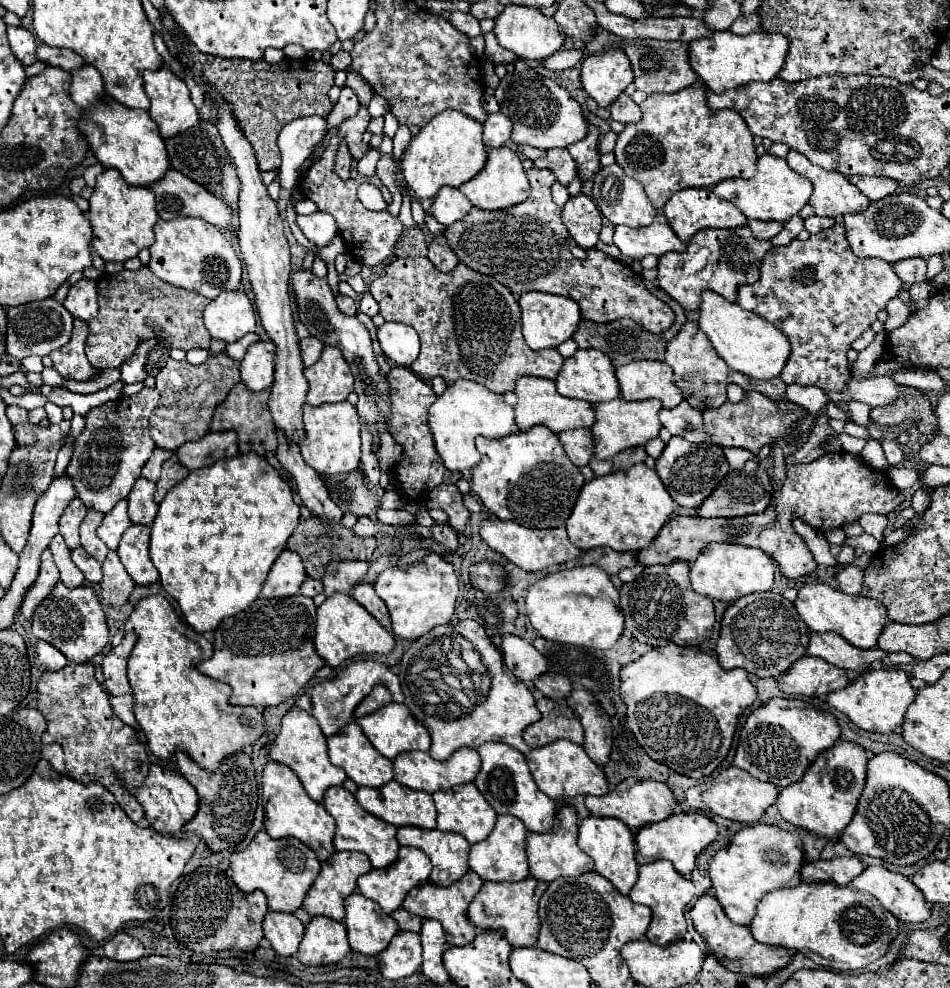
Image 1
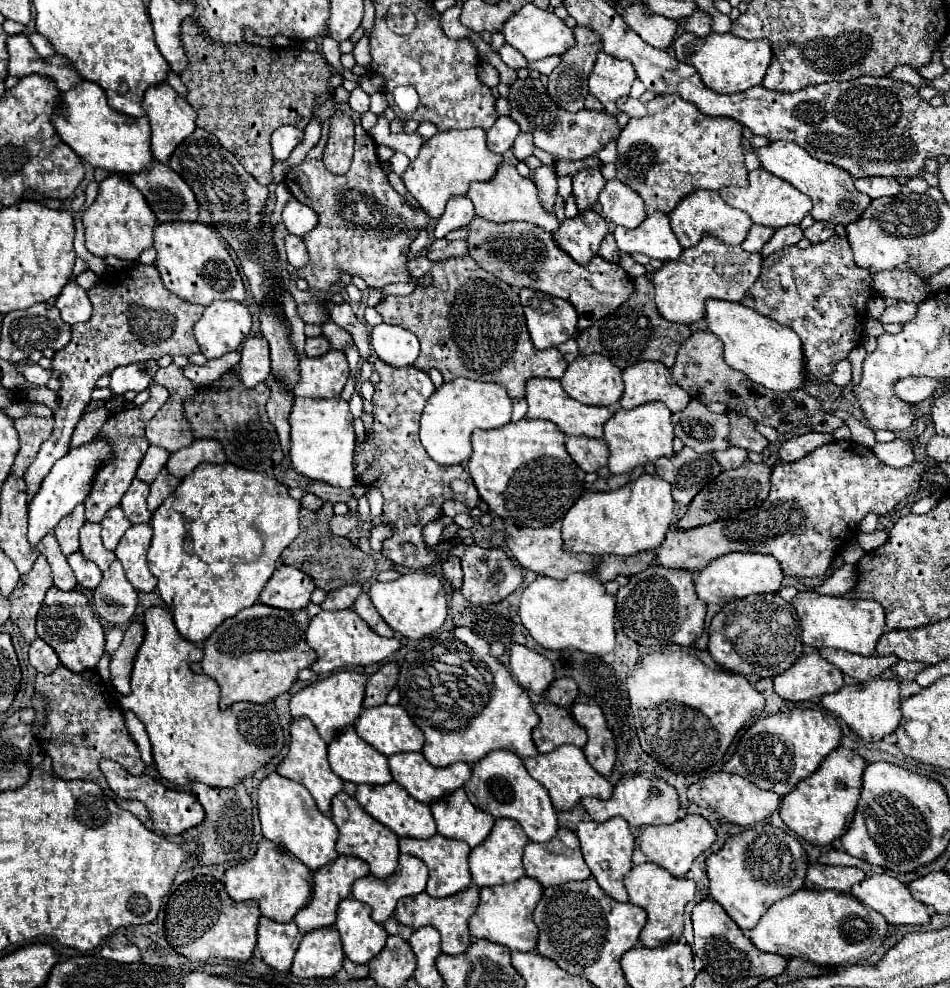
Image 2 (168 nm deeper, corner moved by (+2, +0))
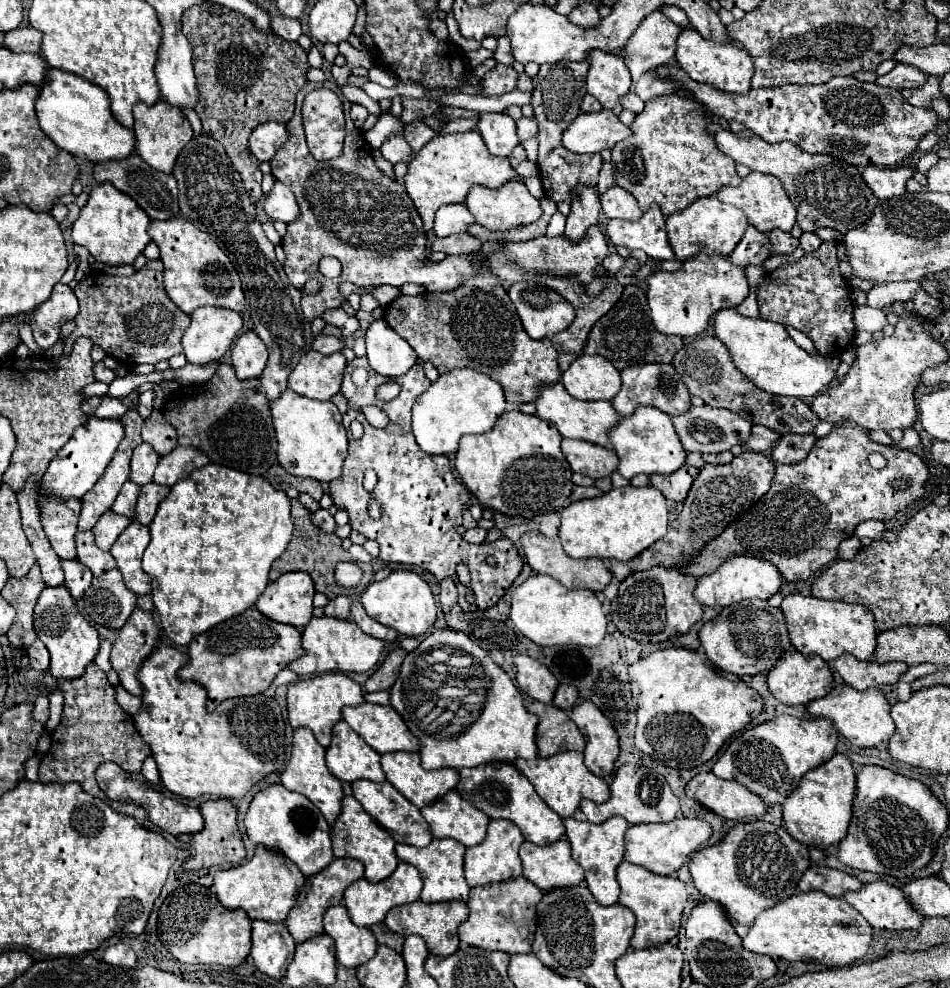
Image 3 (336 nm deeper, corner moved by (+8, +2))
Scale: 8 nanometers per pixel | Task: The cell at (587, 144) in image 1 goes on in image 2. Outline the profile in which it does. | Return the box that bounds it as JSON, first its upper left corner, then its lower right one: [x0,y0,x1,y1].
[572,168,604,212]

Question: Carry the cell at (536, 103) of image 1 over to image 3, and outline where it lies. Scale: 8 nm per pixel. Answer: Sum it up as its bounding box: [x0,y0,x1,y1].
[562,110,632,152]

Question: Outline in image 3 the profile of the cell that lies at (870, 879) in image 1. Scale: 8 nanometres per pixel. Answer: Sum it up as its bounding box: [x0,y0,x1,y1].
[846,882,922,930]

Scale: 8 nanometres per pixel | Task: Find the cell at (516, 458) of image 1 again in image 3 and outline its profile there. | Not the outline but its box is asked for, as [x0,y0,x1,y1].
[454,410,574,518]

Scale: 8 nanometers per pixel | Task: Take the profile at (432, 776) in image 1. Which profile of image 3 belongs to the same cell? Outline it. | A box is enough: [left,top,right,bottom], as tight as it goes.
[382,752,460,808]

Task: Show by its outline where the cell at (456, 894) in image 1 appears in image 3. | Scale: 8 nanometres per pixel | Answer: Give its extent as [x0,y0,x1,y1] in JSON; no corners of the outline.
[384,900,468,956]

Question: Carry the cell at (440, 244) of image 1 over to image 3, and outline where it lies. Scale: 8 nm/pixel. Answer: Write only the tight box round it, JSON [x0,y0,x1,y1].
[432,234,482,254]

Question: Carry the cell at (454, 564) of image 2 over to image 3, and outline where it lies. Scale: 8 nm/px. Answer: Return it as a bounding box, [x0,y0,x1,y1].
[440,578,458,614]

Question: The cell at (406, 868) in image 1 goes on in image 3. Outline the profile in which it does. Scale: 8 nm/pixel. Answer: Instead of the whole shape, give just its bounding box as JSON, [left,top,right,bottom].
[344,862,422,928]

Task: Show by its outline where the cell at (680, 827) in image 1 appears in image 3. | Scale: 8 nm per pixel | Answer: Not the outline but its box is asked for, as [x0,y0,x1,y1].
[624,818,712,876]

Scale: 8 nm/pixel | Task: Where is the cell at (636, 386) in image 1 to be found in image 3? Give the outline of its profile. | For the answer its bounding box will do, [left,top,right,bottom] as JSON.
[612,364,690,416]

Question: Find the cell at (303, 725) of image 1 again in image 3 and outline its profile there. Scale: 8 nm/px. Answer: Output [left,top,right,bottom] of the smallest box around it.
[282,728,342,826]

